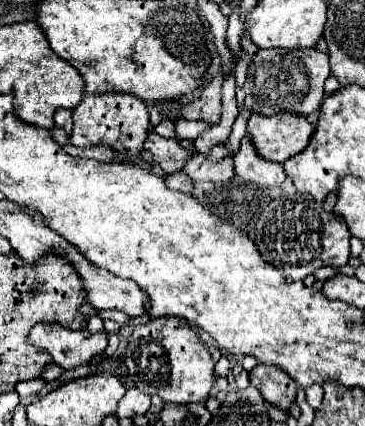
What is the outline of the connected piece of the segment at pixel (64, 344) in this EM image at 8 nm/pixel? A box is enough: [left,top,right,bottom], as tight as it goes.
[29,322,107,368]

